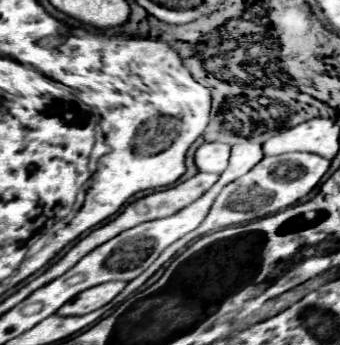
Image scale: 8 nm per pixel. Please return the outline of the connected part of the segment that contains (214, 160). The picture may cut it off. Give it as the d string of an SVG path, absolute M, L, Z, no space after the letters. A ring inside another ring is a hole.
M206 142L196 150L194 162L200 172L212 172L222 174L228 166L230 158L230 146L222 142Z

